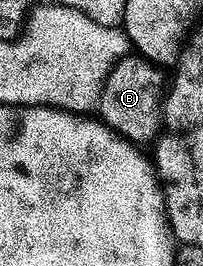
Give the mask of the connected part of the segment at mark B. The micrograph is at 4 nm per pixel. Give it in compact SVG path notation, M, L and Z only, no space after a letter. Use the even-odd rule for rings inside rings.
M130 53L115 64L105 82L99 104L100 118L131 143L152 144L161 134L167 75L160 70L164 71L154 60Z

